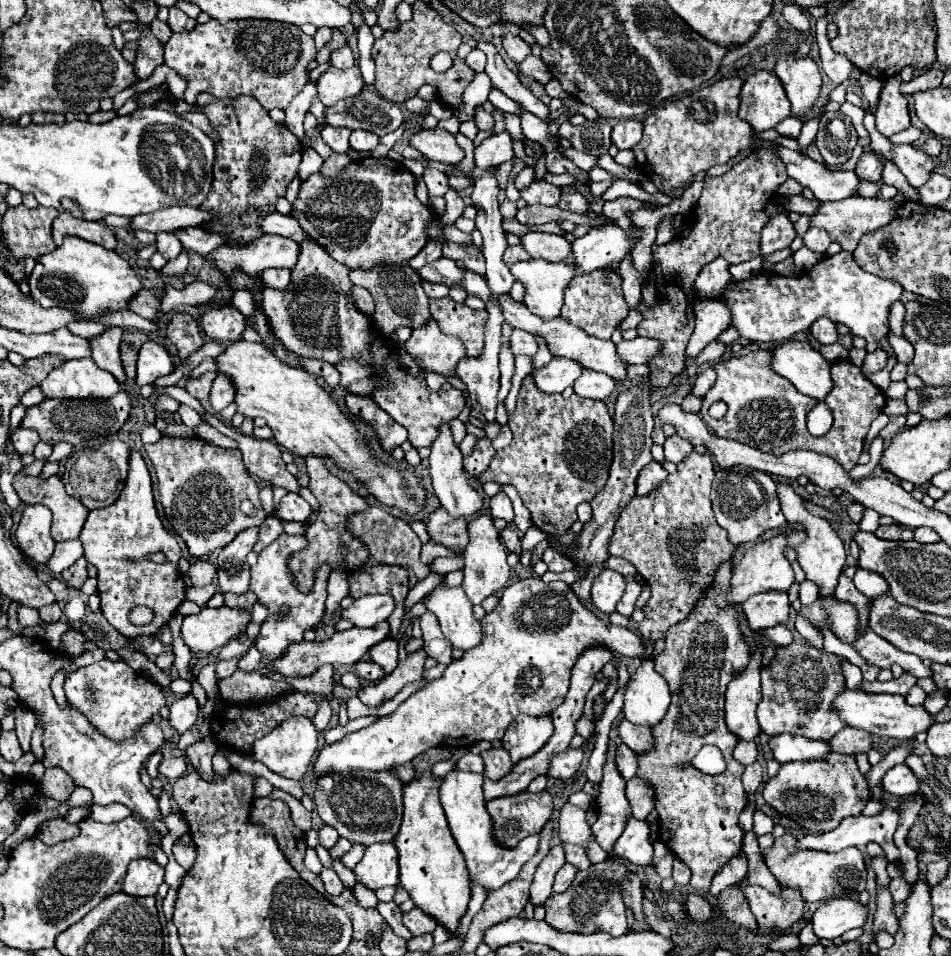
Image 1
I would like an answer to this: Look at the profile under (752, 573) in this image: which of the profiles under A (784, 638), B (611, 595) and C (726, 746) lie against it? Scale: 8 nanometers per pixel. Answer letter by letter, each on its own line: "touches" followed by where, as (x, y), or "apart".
A: apart
B: apart
C: touches (724, 592)

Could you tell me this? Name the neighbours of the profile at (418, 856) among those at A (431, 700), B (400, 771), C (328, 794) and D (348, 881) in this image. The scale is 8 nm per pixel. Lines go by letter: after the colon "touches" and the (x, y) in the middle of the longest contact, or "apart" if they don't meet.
A: touches (429, 749)
B: touches (415, 774)
C: touches (403, 813)
D: apart

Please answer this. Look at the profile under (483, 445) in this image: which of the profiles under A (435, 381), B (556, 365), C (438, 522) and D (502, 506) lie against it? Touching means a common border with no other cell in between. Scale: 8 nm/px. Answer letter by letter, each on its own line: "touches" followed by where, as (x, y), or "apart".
A: apart
B: apart
C: apart
D: apart

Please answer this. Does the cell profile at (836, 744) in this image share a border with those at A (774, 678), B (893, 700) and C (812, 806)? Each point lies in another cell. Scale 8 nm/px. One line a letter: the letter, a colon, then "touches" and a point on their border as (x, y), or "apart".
A: touches (835, 733)
B: touches (858, 728)
C: touches (842, 753)

